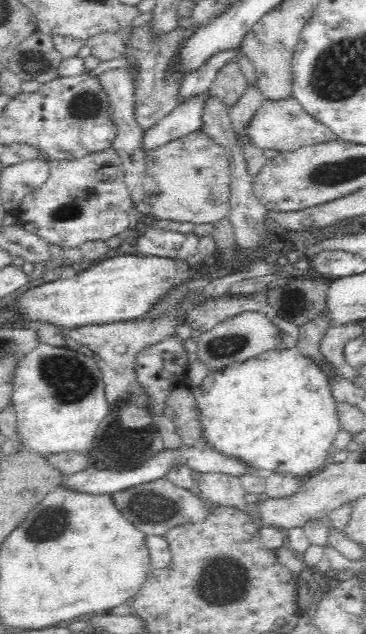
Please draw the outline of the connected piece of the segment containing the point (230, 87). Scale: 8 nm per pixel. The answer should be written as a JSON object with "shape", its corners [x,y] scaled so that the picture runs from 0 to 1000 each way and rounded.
{"shape":[[[623,99],[607,114],[596,115],[590,128],[579,131],[574,142],[577,156],[634,172],[656,162],[656,153],[672,147],[678,131],[661,110],[645,99]]]}

